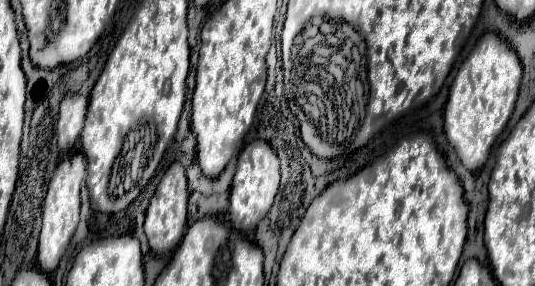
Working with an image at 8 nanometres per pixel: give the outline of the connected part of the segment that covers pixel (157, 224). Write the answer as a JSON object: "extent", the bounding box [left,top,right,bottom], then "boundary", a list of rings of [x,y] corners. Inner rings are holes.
{"extent":[144,162,188,254],"boundary":[[[174,162],[162,176],[160,184],[156,186],[156,192],[148,204],[146,210],[146,222],[144,222],[144,234],[148,238],[148,244],[152,252],[166,254],[174,252],[180,244],[184,230],[186,230],[186,202],[188,202],[188,190],[186,190],[186,174],[184,166],[180,162]]]}

